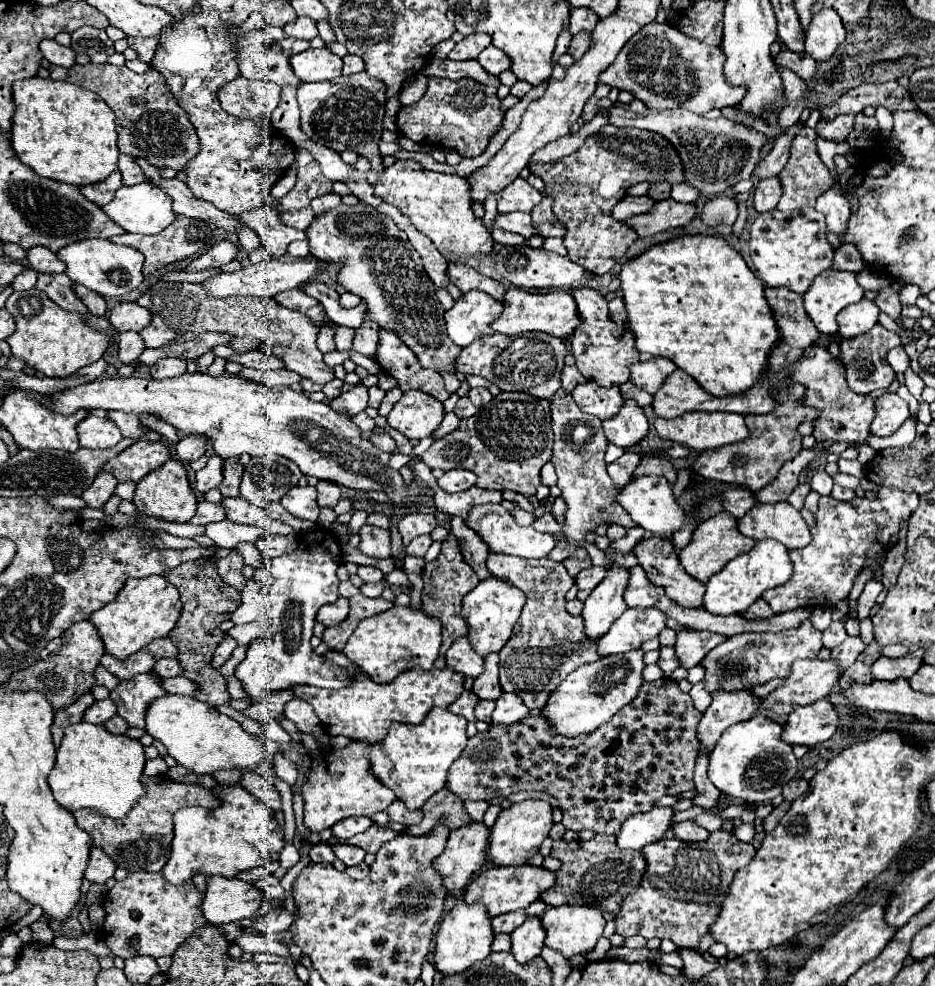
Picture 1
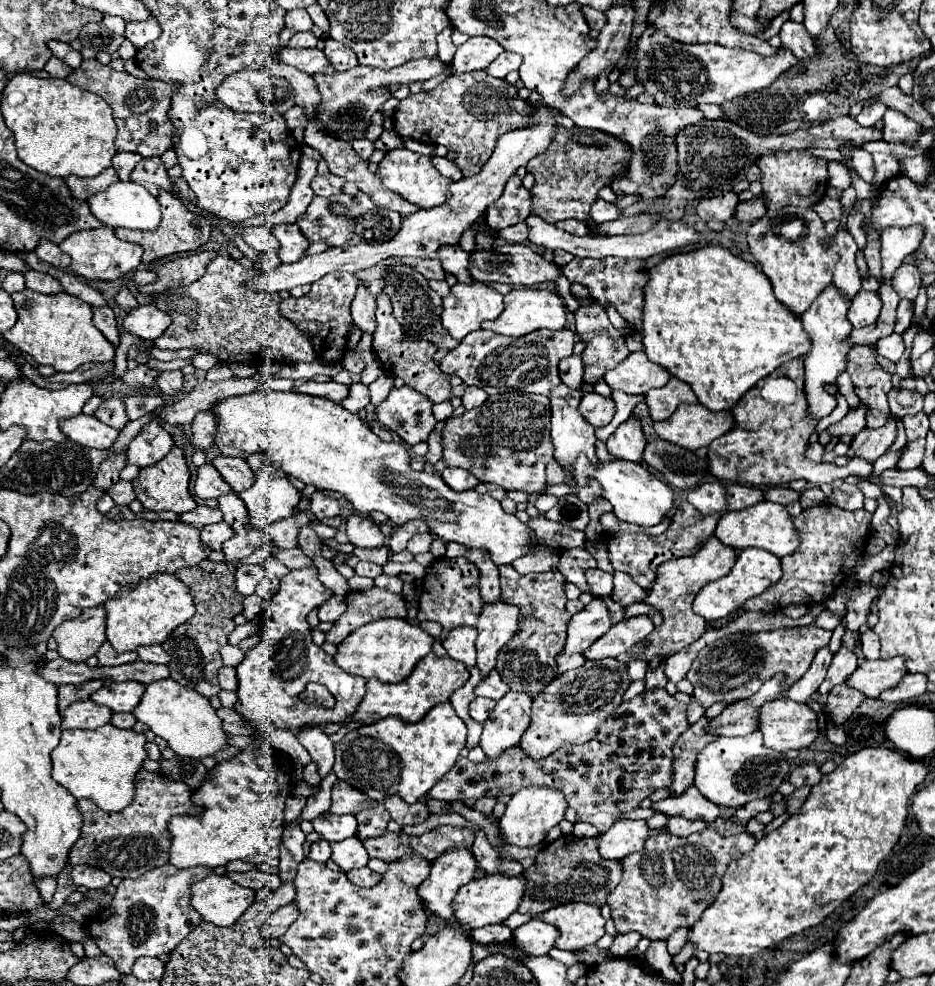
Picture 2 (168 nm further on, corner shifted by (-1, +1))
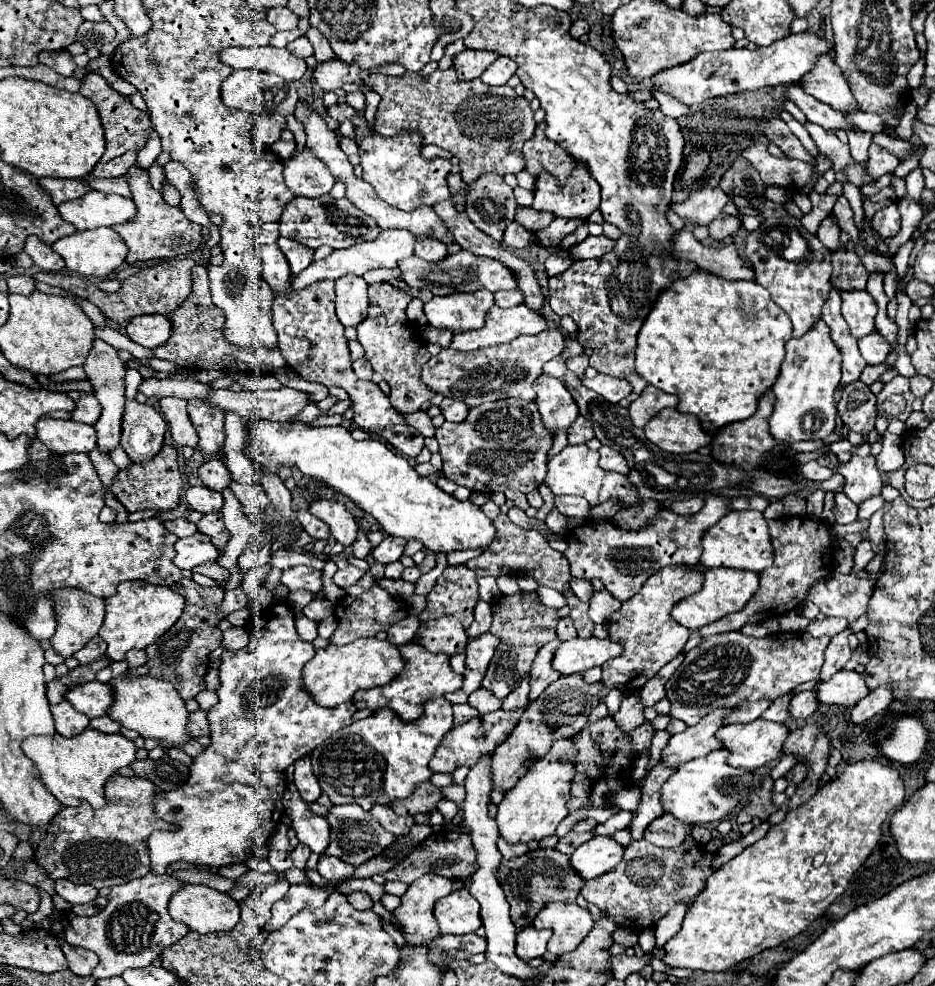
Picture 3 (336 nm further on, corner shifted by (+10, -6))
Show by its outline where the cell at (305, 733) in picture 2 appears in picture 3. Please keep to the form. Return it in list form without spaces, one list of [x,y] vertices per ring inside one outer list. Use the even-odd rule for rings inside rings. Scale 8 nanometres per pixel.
[[[302,757],[302,761],[298,761],[294,765],[294,785],[300,793],[300,797],[306,801],[306,803],[314,803],[318,797],[320,797],[320,785],[316,781],[316,777],[312,775],[312,765],[310,765],[310,759],[308,757]]]

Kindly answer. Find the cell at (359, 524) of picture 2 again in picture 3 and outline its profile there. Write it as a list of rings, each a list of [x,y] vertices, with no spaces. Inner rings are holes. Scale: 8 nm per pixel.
[[[320,499],[310,505],[310,513],[330,527],[330,533],[338,543],[348,547],[356,541],[356,523],[342,501]]]

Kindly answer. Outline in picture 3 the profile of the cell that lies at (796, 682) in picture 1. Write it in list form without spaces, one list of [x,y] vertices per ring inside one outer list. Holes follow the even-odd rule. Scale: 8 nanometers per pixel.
[[[714,709],[706,713],[698,725],[672,735],[668,745],[662,749],[660,761],[666,767],[678,767],[690,759],[706,757],[710,751],[720,749],[720,741],[716,741],[714,733],[724,725],[724,715],[728,715],[728,709]]]

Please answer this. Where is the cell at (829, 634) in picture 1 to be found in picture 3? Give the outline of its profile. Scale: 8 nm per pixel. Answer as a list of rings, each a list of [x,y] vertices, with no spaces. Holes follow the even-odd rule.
[[[790,695],[776,699],[776,701],[760,715],[760,719],[774,721],[774,723],[784,723],[784,721],[788,719],[788,703],[790,703]]]

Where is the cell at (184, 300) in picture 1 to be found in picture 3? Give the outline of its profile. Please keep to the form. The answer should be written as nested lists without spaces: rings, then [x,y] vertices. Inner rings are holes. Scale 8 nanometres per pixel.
[[[196,265],[192,269],[192,293],[184,301],[176,313],[170,313],[168,319],[172,321],[172,337],[156,347],[152,353],[160,359],[168,359],[184,369],[220,369],[220,371],[232,371],[232,373],[246,373],[246,371],[262,371],[262,373],[274,373],[276,369],[286,367],[284,357],[278,349],[254,349],[248,353],[248,349],[236,349],[236,345],[228,345],[224,341],[224,313],[216,305],[212,305],[210,289],[208,289],[208,271],[202,265]]]

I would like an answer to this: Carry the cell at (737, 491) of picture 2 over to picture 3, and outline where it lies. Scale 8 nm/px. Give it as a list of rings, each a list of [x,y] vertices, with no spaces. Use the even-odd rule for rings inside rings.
[[[708,497],[700,513],[694,517],[660,511],[646,523],[644,529],[638,531],[624,531],[610,521],[586,521],[574,529],[568,529],[564,535],[564,541],[568,543],[564,557],[570,561],[570,573],[572,577],[580,579],[598,577],[612,597],[618,601],[628,601],[640,591],[644,581],[658,571],[658,567],[698,565],[702,553],[702,535],[720,517],[724,517],[724,513],[730,511],[728,503],[730,501],[724,497]]]

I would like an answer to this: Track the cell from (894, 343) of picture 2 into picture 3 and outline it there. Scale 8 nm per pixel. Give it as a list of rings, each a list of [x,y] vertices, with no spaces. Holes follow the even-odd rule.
[[[876,331],[866,335],[866,337],[862,337],[858,341],[858,347],[860,347],[860,353],[862,353],[862,357],[866,359],[868,365],[884,363],[884,359],[888,357],[888,351],[890,351],[888,341],[880,333],[876,333]]]

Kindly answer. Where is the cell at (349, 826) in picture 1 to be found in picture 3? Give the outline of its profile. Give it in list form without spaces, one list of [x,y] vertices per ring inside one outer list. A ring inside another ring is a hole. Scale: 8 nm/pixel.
[[[292,783],[286,787],[282,803],[284,803],[286,815],[292,819],[292,829],[296,831],[298,841],[308,845],[314,853],[324,853],[330,837],[328,821],[324,821],[324,817],[320,815],[314,815],[306,807],[306,803],[296,793],[296,787]]]

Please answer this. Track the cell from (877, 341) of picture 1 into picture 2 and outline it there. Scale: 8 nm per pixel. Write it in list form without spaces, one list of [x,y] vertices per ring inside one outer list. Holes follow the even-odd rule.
[[[853,346],[847,354],[847,372],[853,380],[855,394],[869,404],[869,428],[879,428],[889,418],[887,392],[893,388],[891,374],[887,374],[875,360],[875,348]]]

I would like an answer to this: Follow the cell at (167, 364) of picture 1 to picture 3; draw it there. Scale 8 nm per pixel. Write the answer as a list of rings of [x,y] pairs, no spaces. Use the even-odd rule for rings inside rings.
[[[164,397],[164,399],[160,399],[158,405],[160,405],[160,413],[164,415],[164,419],[170,425],[170,433],[172,433],[172,439],[176,441],[176,445],[198,447],[198,433],[188,417],[186,401],[178,399],[178,397]]]

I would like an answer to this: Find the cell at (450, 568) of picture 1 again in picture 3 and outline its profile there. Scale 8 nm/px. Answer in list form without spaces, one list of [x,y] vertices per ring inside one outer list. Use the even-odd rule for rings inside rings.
[[[458,565],[446,567],[428,595],[428,605],[420,619],[430,621],[442,615],[454,615],[468,625],[474,621],[474,607],[478,603],[478,577],[472,569]]]

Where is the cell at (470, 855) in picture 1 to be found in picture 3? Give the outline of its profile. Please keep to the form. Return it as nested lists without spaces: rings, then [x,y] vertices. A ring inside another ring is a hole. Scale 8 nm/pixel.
[[[420,877],[402,895],[402,905],[392,913],[394,927],[402,931],[406,947],[426,945],[440,935],[434,919],[434,903],[452,893],[452,883],[446,877]]]

